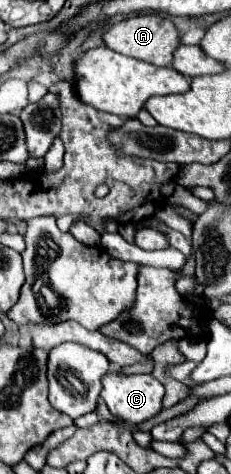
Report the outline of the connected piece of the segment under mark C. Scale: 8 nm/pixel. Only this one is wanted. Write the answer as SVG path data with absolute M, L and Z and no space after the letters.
M109 371L101 379L101 397L113 415L129 423L143 423L161 411L163 385L153 375L123 375Z

